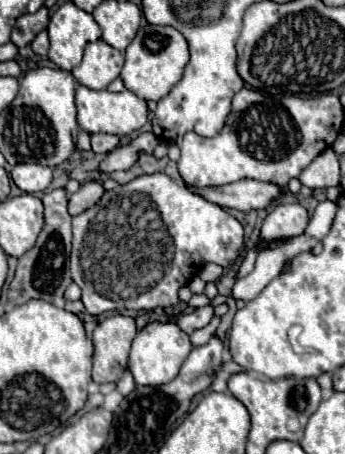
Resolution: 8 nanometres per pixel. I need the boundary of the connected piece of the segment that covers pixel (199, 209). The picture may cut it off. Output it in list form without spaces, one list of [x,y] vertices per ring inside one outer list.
[[[167,174],[139,176],[111,192],[105,192],[93,208],[73,218],[71,276],[73,282],[81,286],[81,302],[91,316],[123,310],[155,310],[179,304],[179,288],[187,286],[203,264],[233,264],[241,246],[243,226],[221,206],[199,198],[199,194],[191,194],[185,186],[179,186]]]

